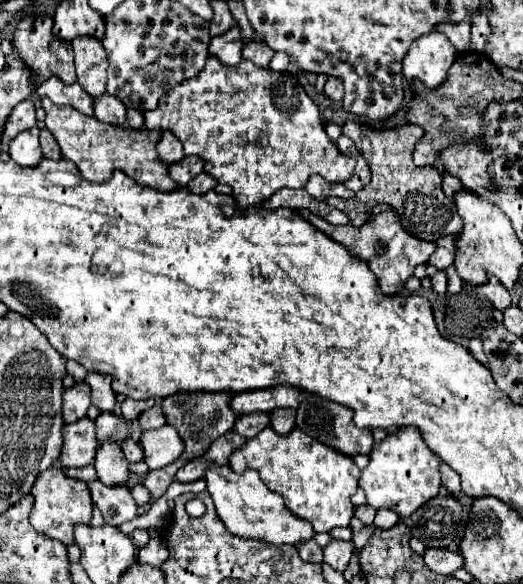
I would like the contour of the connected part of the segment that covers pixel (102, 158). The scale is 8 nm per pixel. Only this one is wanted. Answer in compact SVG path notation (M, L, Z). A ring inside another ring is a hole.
M43 97L43 109L47 111L45 125L57 139L61 153L65 159L73 161L79 169L79 173L93 183L109 181L115 169L129 175L135 183L153 187L157 191L171 191L177 189L177 183L169 179L169 167L159 159L155 147L161 139L161 129L129 129L129 127L117 127L109 123L101 123L95 117L81 115L79 111L73 111L73 107L59 107L51 99Z

